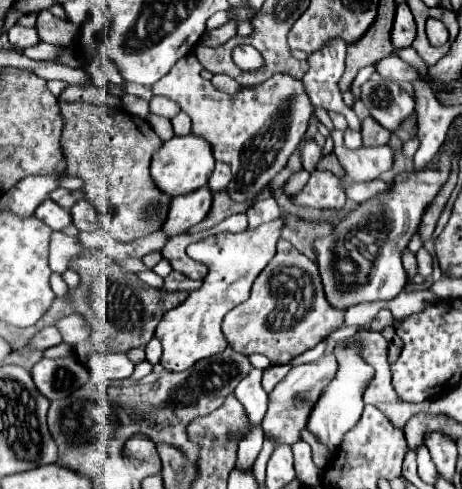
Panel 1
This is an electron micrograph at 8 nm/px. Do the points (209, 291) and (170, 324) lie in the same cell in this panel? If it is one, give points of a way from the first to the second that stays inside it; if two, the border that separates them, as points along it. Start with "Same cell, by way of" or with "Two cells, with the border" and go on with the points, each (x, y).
Same cell, by way of (191, 323)

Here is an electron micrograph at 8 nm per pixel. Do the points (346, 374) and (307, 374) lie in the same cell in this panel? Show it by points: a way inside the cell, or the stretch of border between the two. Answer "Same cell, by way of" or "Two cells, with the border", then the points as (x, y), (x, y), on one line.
Two cells, with the border (306, 428), (310, 410), (313, 409), (318, 396), (332, 381), (338, 369), (333, 352)

